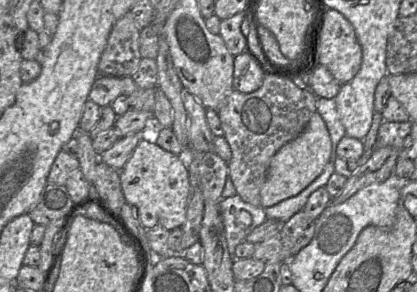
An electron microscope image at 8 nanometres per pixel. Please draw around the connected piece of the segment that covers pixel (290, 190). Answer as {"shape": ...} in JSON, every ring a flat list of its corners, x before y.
{"shape":[[316,111,303,132,282,146,272,157,260,191,261,207,268,208,298,195,323,172,330,160,331,151,329,131,321,115]]}

